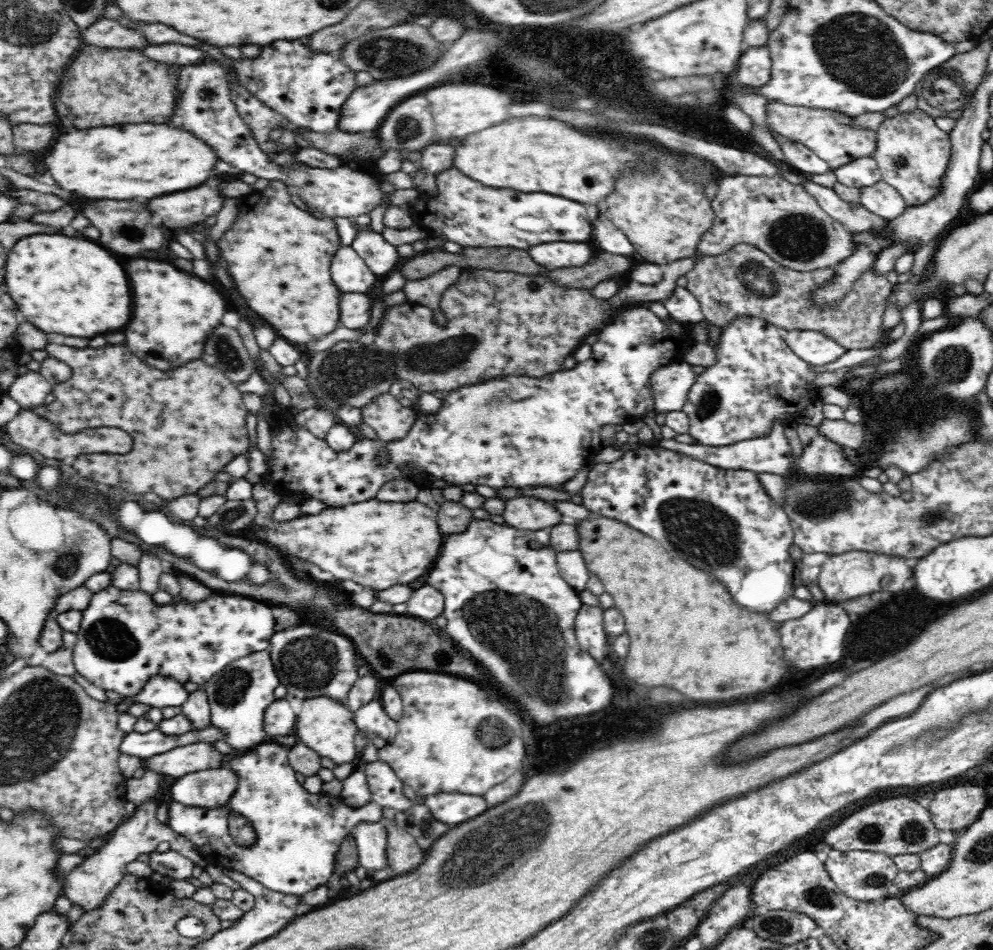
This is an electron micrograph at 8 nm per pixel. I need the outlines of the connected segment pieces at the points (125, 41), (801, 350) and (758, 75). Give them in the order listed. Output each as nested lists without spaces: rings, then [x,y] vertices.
[[[101,18],[92,26],[80,30],[82,46],[94,46],[103,50],[144,49],[146,38],[130,28],[122,28],[114,20]]]
[[[780,330],[786,345],[809,365],[822,366],[838,360],[847,350],[818,331]]]
[[[749,48],[740,56],[732,81],[759,88],[770,80],[771,57],[769,49]]]

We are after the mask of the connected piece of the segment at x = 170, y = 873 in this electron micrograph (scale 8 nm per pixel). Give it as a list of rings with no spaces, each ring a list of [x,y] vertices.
[[[172,849],[162,853],[154,851],[149,855],[151,858],[149,865],[153,872],[164,874],[172,879],[192,881],[195,862],[187,856]]]

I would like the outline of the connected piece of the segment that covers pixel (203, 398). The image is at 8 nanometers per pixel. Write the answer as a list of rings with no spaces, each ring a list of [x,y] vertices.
[[[44,344],[44,350],[48,352],[48,356],[57,358],[62,362],[68,364],[72,370],[72,375],[68,380],[64,382],[58,382],[53,386],[51,393],[54,395],[54,401],[51,404],[37,405],[36,407],[26,408],[24,410],[32,411],[33,414],[40,416],[43,420],[49,422],[55,430],[62,432],[66,435],[78,434],[78,432],[84,432],[84,430],[94,430],[94,428],[118,428],[124,430],[128,435],[133,438],[133,447],[130,452],[125,455],[121,454],[108,454],[108,453],[92,453],[92,454],[80,454],[75,458],[72,468],[77,470],[79,476],[84,479],[90,479],[94,482],[100,482],[100,484],[108,484],[108,486],[114,486],[121,490],[126,490],[130,494],[146,494],[146,492],[155,492],[164,500],[171,501],[179,496],[186,496],[189,494],[195,494],[208,482],[214,480],[214,476],[218,472],[222,472],[225,466],[235,457],[239,455],[247,454],[249,447],[250,437],[248,436],[248,428],[246,427],[246,416],[248,414],[247,407],[243,402],[243,393],[240,393],[237,388],[237,384],[232,382],[219,368],[206,364],[206,361],[202,359],[190,361],[189,364],[183,364],[178,370],[161,371],[150,366],[146,361],[143,361],[139,356],[136,356],[126,344],[124,345],[110,345],[107,344],[104,348],[74,348],[69,345],[60,344]]]

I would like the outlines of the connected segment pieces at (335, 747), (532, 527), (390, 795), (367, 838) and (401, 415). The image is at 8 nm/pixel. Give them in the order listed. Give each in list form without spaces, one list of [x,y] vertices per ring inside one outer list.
[[[330,697],[305,699],[302,710],[297,714],[294,735],[299,742],[316,751],[320,758],[329,758],[336,765],[352,762],[359,756],[355,747],[357,730],[353,721],[353,712],[340,701]]]
[[[518,495],[505,501],[504,520],[509,526],[530,532],[545,531],[562,522],[554,501]]]
[[[379,758],[368,762],[364,773],[368,779],[371,800],[381,807],[395,808],[396,812],[402,812],[414,803],[404,795],[403,780],[398,778],[395,770],[387,762]]]
[[[358,822],[350,836],[356,841],[357,851],[359,854],[359,864],[366,869],[368,878],[372,881],[386,881],[393,879],[396,875],[391,871],[386,859],[386,827],[382,822]]]
[[[390,392],[378,396],[361,411],[363,422],[374,429],[377,438],[384,444],[402,440],[416,423],[414,408],[400,404]]]

